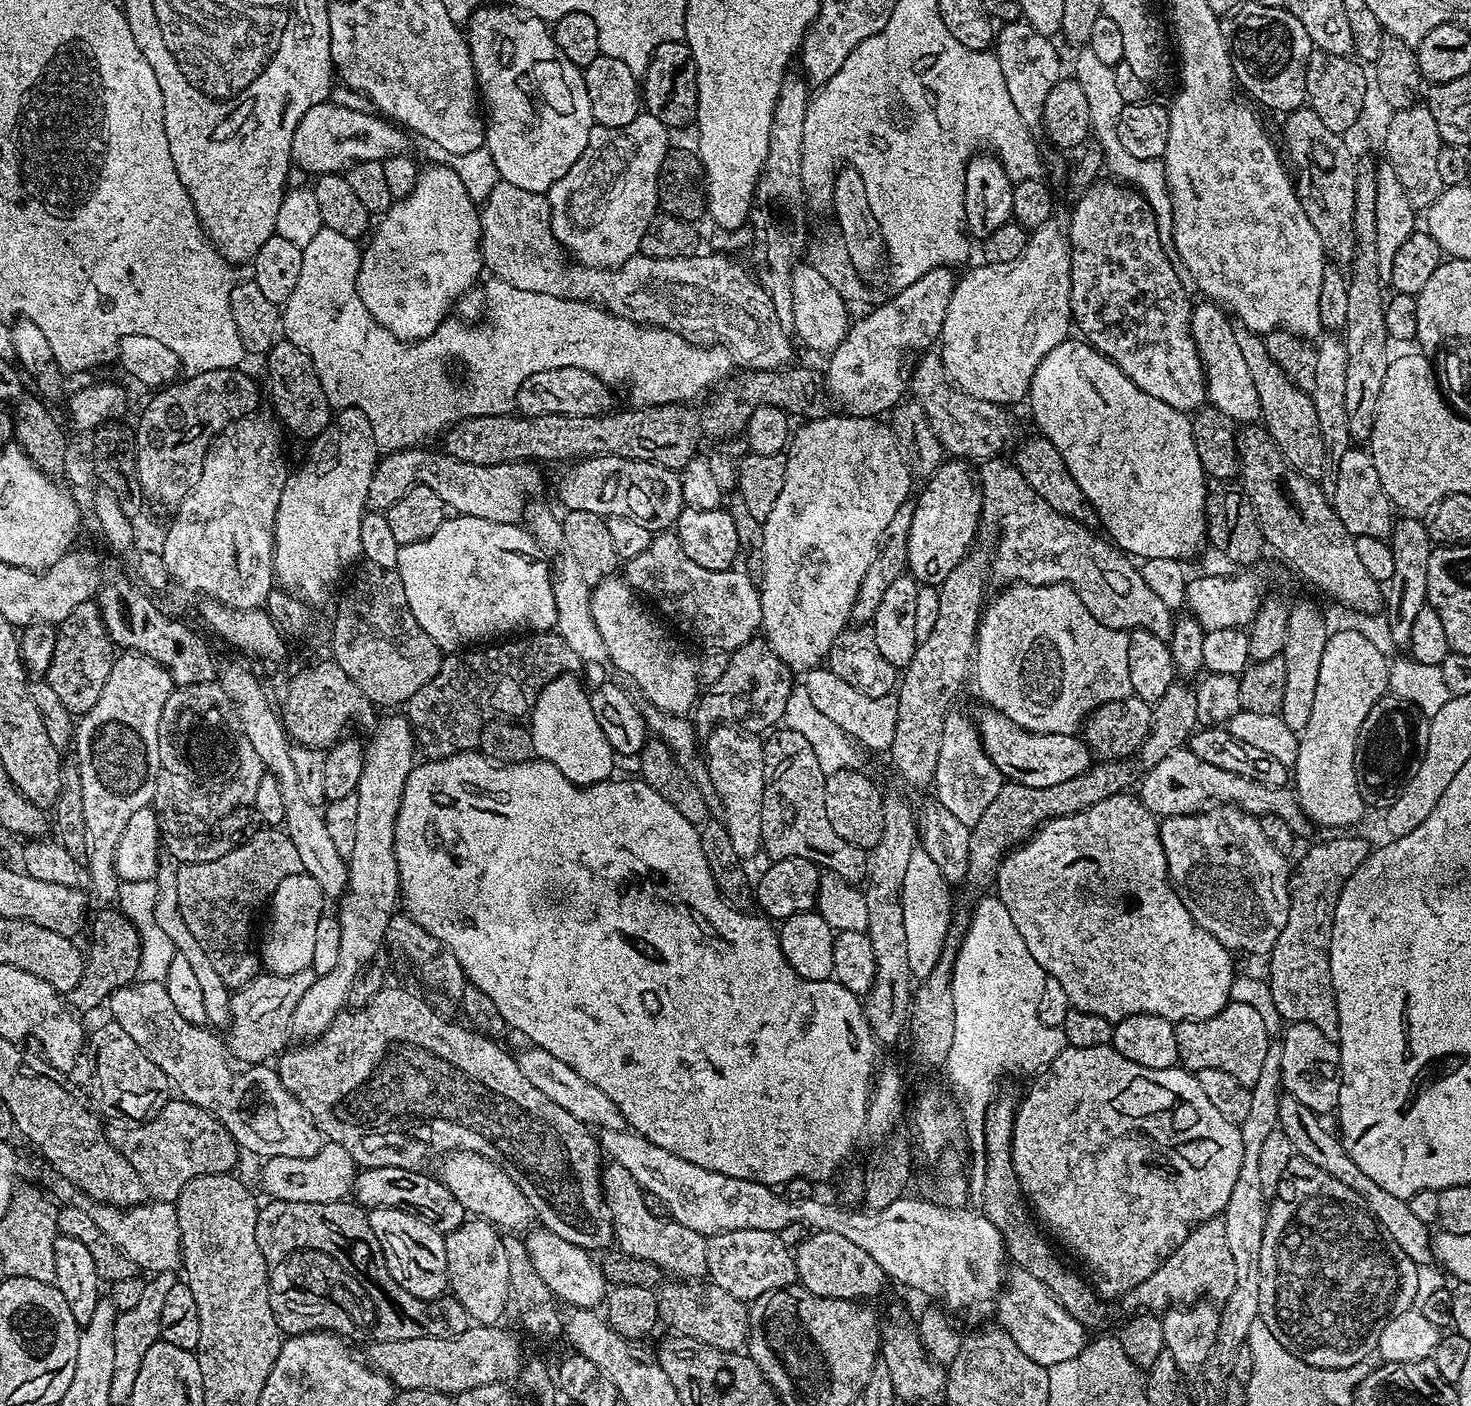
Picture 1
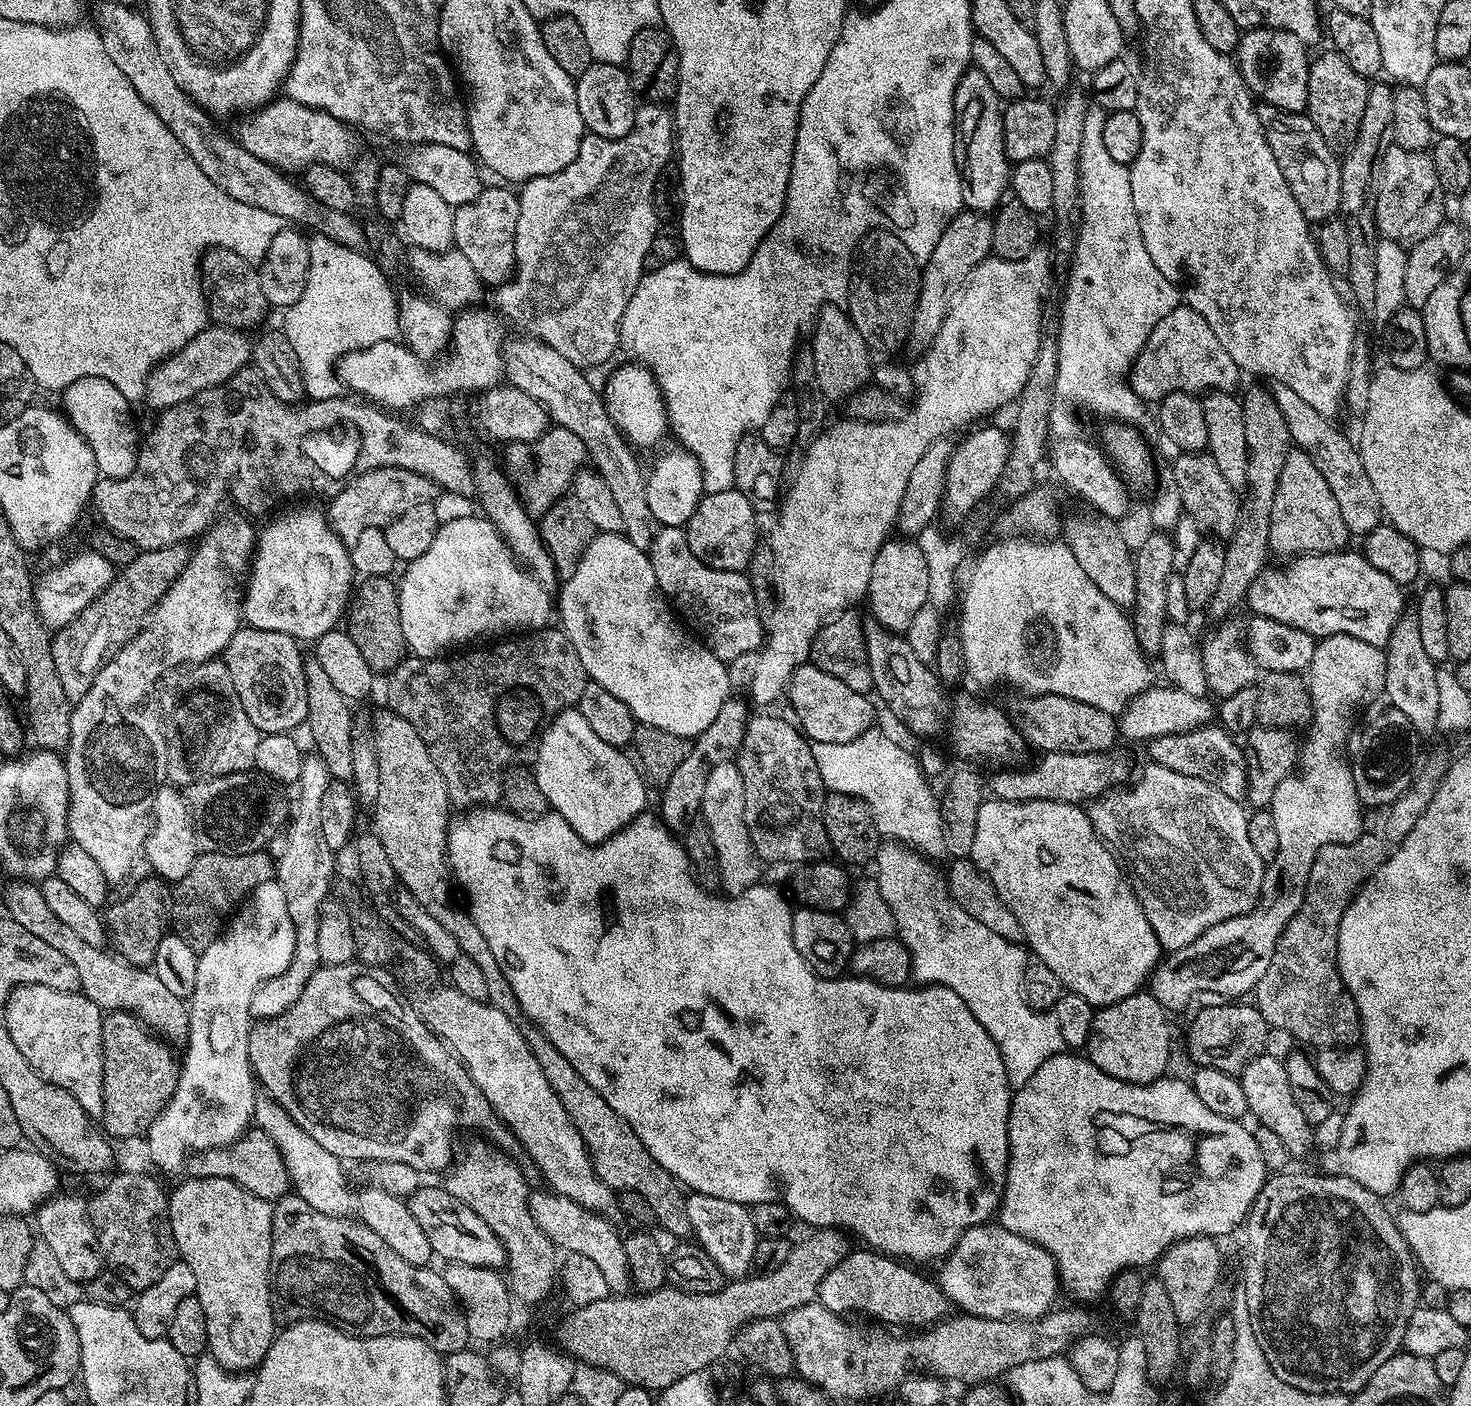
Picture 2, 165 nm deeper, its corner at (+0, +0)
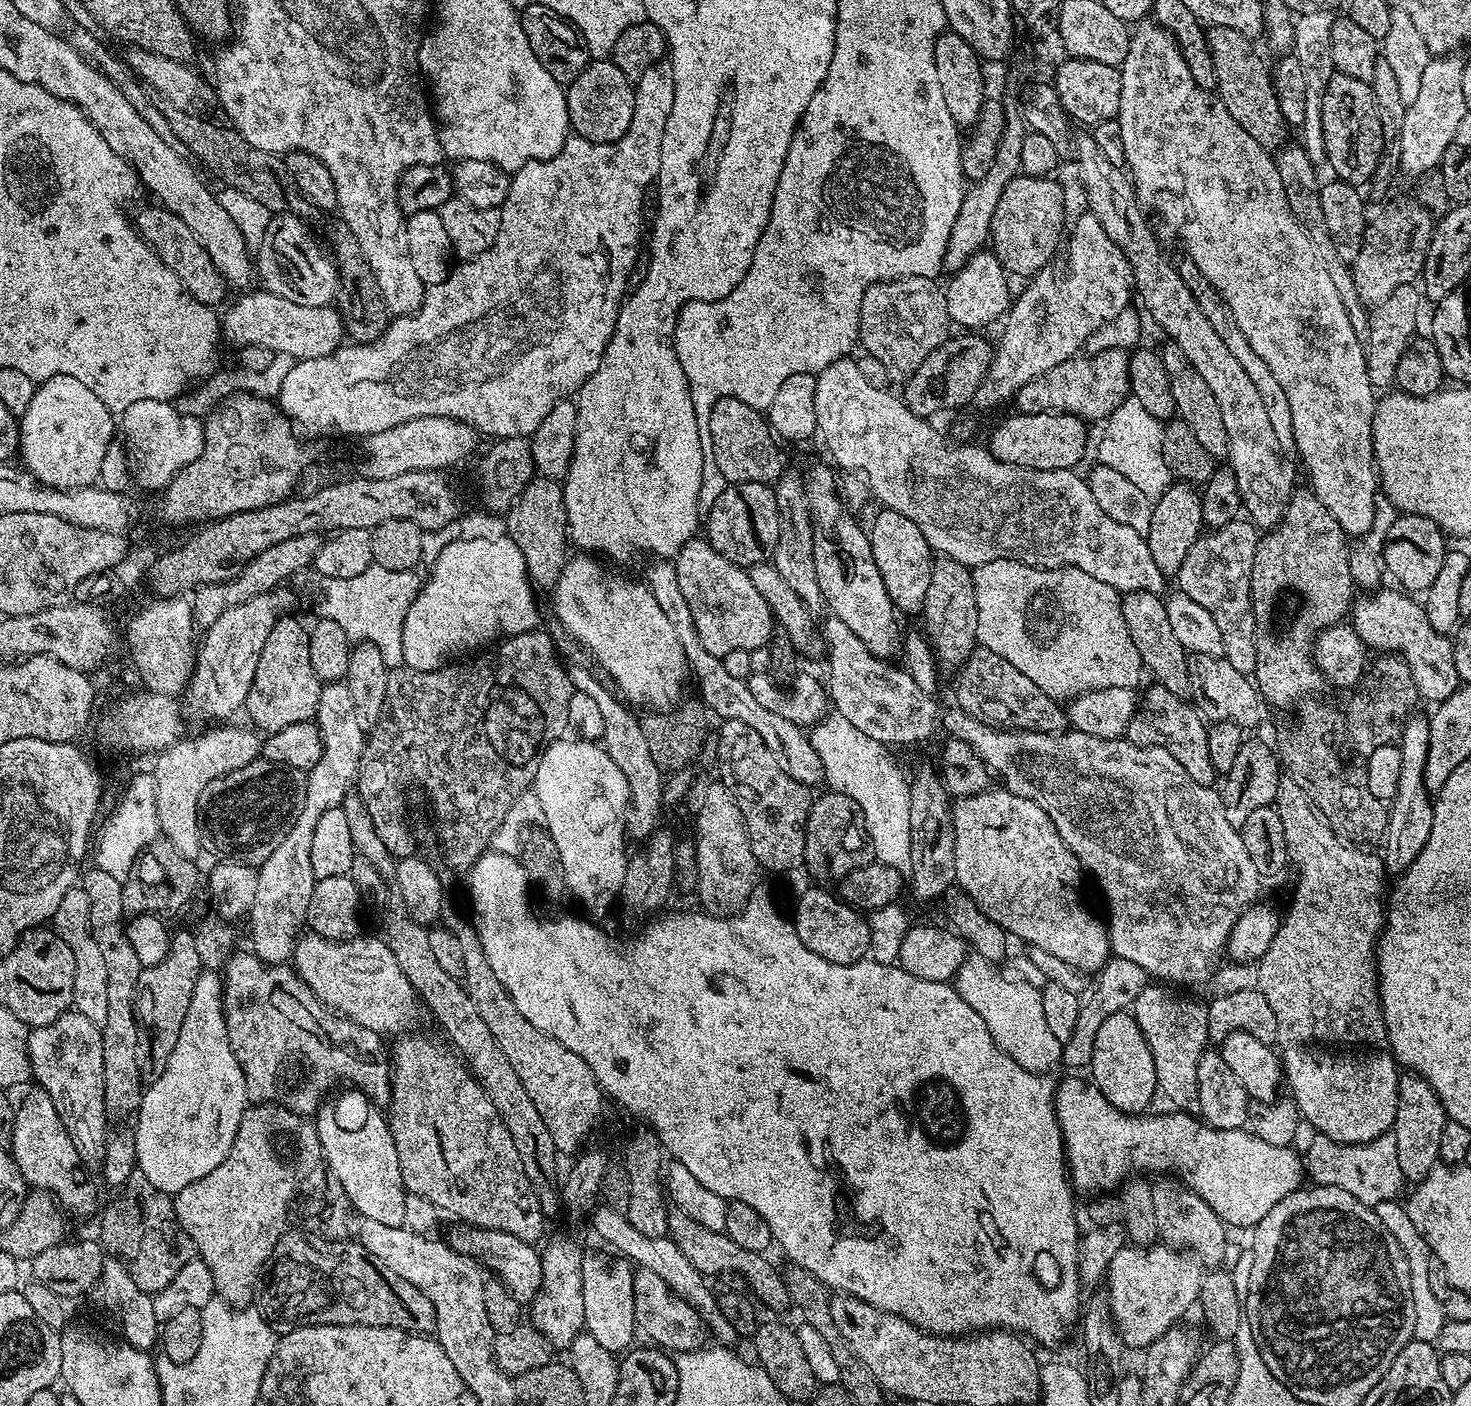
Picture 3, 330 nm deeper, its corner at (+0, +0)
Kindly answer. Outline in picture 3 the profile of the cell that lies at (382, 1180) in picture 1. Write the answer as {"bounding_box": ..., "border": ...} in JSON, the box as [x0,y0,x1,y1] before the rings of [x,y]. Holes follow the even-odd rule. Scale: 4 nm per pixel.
{"bounding_box":[446,1224,542,1306],"border":[[[470,1224],[452,1227],[456,1228],[449,1230],[446,1240],[455,1252],[483,1265],[493,1277],[506,1285],[521,1306],[531,1305],[542,1286],[542,1262],[536,1244],[528,1244],[522,1238],[514,1238],[514,1234],[500,1232],[497,1228],[474,1228]]]}

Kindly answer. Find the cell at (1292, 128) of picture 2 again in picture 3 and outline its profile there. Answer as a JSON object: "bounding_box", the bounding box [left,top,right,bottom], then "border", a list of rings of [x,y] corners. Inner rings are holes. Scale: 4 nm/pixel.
{"bounding_box":[1207,26,1289,150],"border":[[[1212,26],[1207,29],[1208,44],[1212,47],[1214,58],[1214,74],[1216,75],[1215,93],[1221,102],[1230,110],[1230,118],[1246,130],[1263,148],[1280,150],[1289,139],[1289,129],[1282,118],[1282,110],[1278,110],[1276,90],[1272,86],[1272,72],[1264,65],[1262,57],[1249,37],[1238,34],[1238,30],[1230,30],[1230,26]]]}

